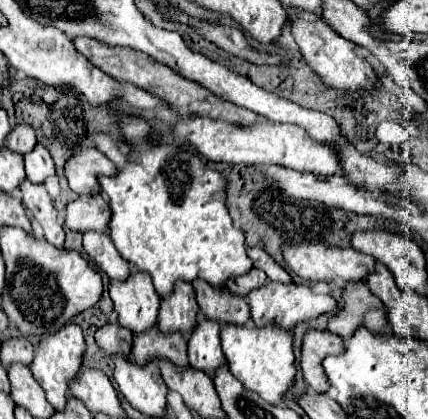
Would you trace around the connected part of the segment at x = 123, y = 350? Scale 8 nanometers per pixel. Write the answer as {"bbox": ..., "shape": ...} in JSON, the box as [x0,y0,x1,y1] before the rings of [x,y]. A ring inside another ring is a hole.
{"bbox":[96,321,132,357],"shape":[[[112,321],[96,331],[96,343],[108,357],[112,355],[128,357],[132,349],[132,333],[120,327],[116,321]]]}

